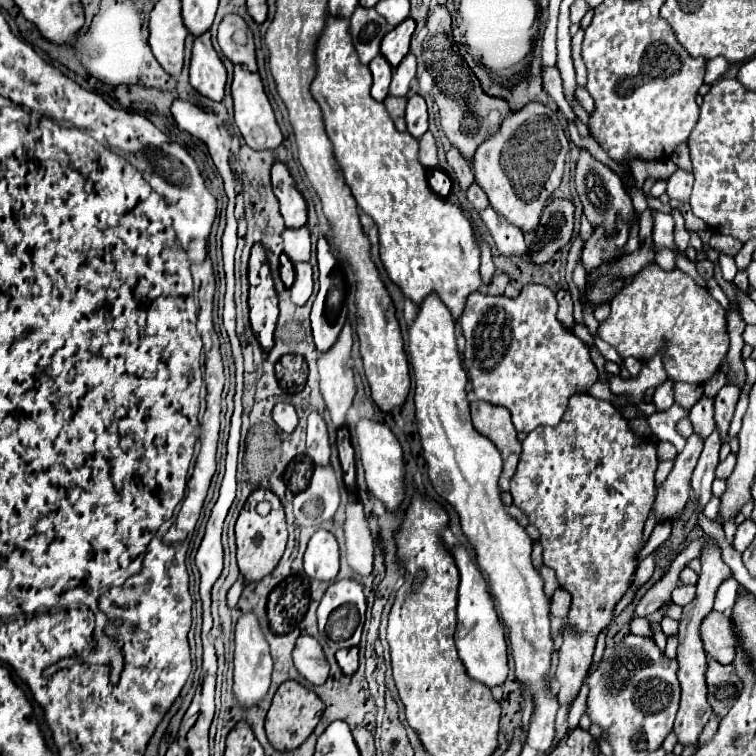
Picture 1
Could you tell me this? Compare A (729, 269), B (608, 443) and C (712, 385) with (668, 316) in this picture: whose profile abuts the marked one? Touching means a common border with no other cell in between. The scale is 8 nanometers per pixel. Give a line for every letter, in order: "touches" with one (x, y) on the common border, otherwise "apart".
A: apart
B: apart
C: touches (711, 376)

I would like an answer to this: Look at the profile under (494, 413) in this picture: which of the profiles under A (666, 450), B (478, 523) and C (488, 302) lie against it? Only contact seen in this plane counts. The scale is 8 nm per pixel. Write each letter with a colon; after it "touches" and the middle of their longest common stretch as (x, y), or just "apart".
A: apart
B: touches (491, 442)
C: touches (501, 406)

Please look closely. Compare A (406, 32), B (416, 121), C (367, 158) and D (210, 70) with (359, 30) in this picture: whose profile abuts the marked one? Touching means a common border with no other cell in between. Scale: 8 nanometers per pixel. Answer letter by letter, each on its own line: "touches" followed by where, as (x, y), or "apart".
A: touches (381, 40)
B: apart
C: touches (353, 45)
D: apart

